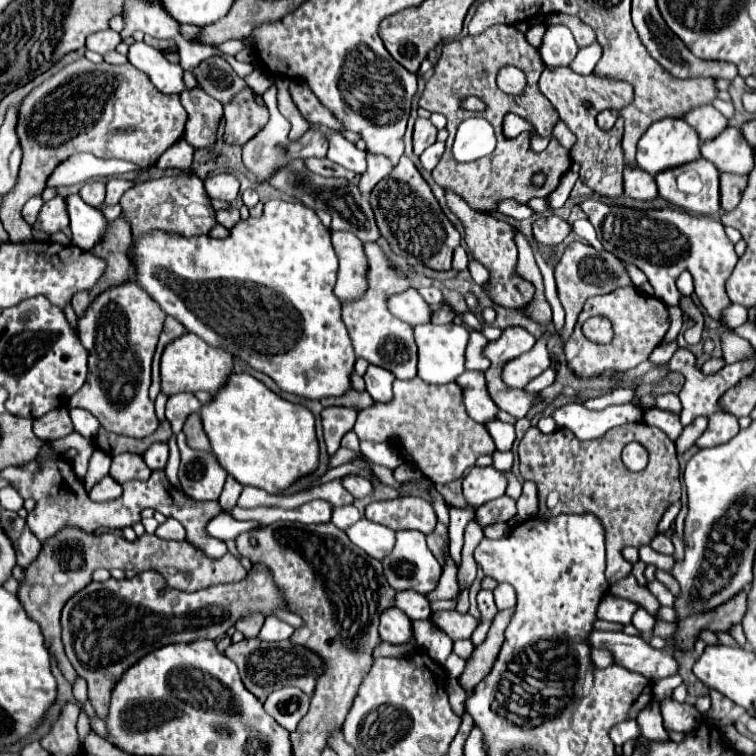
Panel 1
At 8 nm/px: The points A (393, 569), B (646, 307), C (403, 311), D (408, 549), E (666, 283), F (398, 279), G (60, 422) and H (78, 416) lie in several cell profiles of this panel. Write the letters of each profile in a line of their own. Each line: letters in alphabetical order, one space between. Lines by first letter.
A D
B
C
E
F
G
H

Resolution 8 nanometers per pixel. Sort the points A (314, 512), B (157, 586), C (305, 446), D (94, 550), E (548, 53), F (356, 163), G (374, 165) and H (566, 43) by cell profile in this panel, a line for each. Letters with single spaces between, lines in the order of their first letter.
A
B
C
D
E H
F
G

